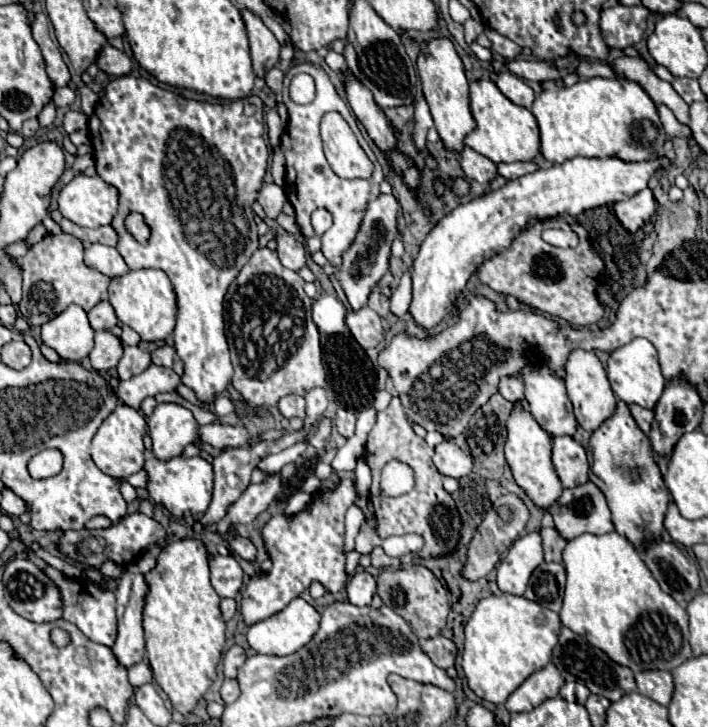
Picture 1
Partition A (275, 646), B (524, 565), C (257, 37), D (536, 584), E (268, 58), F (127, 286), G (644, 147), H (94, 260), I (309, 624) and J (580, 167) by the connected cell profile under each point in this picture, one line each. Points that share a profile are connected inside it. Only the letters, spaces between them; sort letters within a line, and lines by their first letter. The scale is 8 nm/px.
A I
B
C E
D
F
G
H
J

